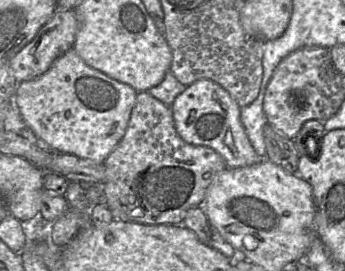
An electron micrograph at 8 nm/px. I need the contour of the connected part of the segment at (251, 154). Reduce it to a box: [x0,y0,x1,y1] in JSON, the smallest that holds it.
[171,79,261,167]

